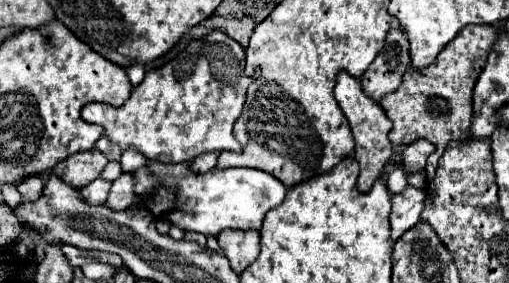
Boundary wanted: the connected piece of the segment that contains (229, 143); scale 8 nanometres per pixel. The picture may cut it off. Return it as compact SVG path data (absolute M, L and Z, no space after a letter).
M212 31L204 39L194 39L164 67L148 71L122 107L90 103L82 109L82 119L102 125L104 135L122 151L136 149L160 163L190 163L208 151L240 151L232 127L242 113L250 83L252 79L244 75L244 49L222 31Z

